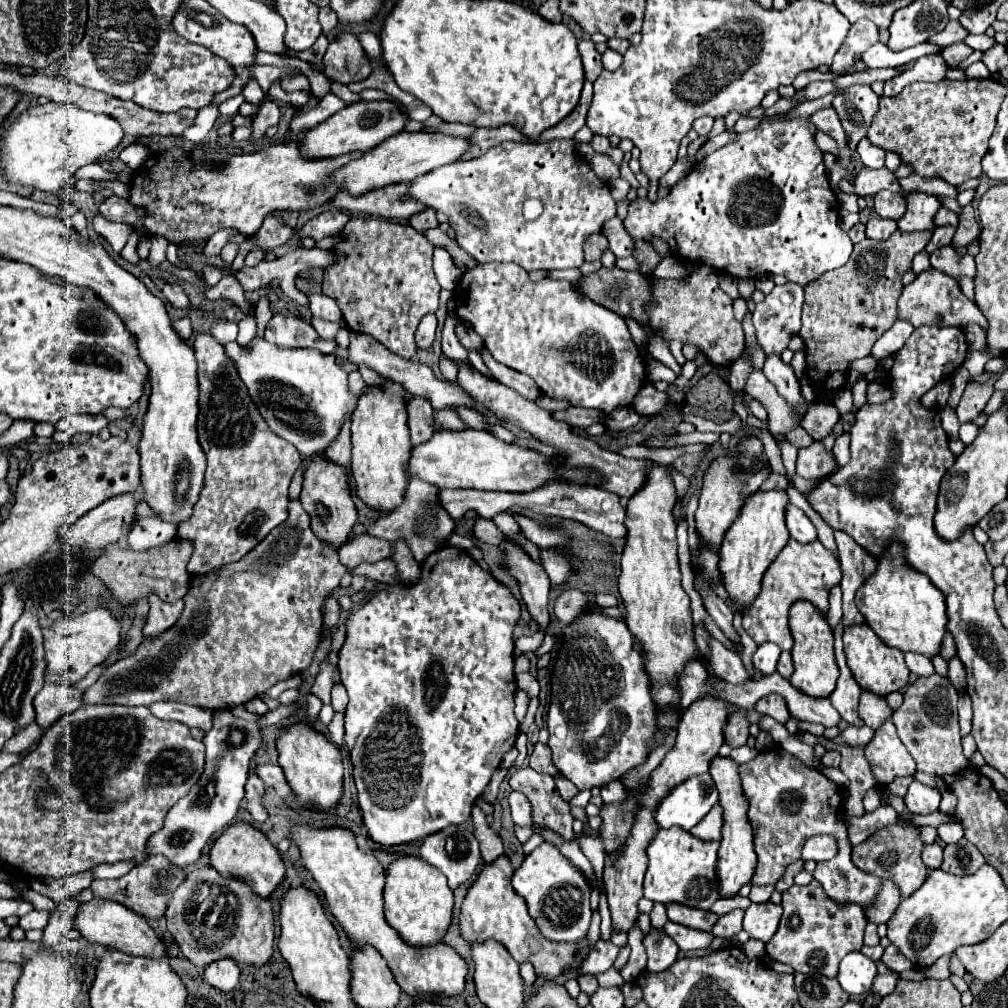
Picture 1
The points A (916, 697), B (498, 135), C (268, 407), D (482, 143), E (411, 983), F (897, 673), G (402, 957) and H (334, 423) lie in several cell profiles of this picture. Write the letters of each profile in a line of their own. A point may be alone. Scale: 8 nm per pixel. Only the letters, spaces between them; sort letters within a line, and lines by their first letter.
A
B D
C H
E G
F

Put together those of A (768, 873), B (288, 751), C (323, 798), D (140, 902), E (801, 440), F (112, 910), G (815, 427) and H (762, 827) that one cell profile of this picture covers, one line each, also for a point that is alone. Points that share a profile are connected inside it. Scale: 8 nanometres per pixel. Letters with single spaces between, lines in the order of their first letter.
A H
B C
D
E
F
G

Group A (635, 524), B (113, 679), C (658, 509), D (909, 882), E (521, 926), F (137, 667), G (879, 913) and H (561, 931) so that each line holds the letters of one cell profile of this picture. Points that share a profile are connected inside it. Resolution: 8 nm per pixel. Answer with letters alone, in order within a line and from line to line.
A C
B F
D
E
G
H

